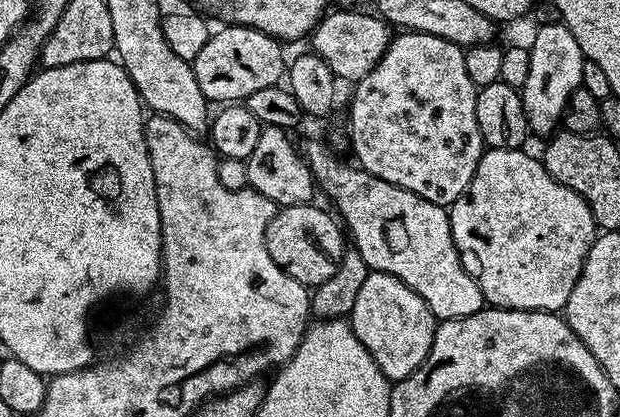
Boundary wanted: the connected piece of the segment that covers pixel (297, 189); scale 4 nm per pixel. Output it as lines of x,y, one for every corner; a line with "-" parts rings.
262,126
259,132
259,141
255,144
255,149
251,151
251,156
245,159
243,169
248,189
259,192
259,196
267,196
277,207
282,206
307,206
314,201
313,190
318,189
318,184
313,179
313,173
305,160
304,153
289,139
290,135
278,126

